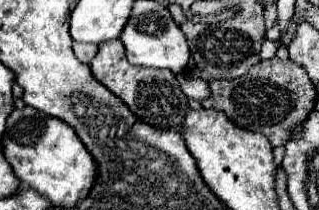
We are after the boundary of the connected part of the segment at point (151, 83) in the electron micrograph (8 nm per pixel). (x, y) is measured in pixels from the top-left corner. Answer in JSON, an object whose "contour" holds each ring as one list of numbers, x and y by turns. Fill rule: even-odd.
{"contour":[[110,40,106,44,100,44,98,54,90,62,90,68,94,78,102,82,112,94,116,94,140,122,150,124,154,128,174,128,174,130,182,126,190,106,188,98,180,90,176,76,170,70,154,70,128,64,120,40]]}

